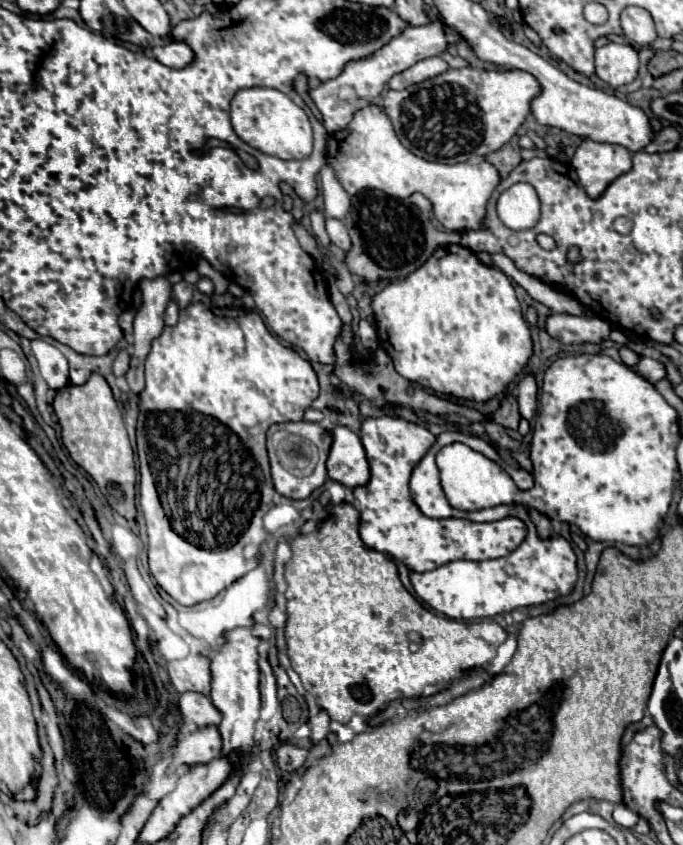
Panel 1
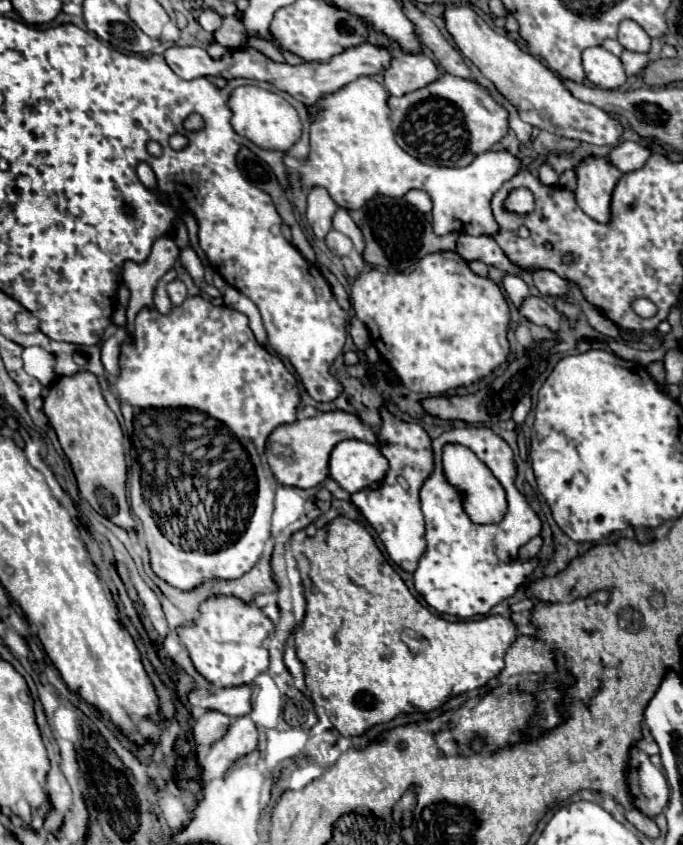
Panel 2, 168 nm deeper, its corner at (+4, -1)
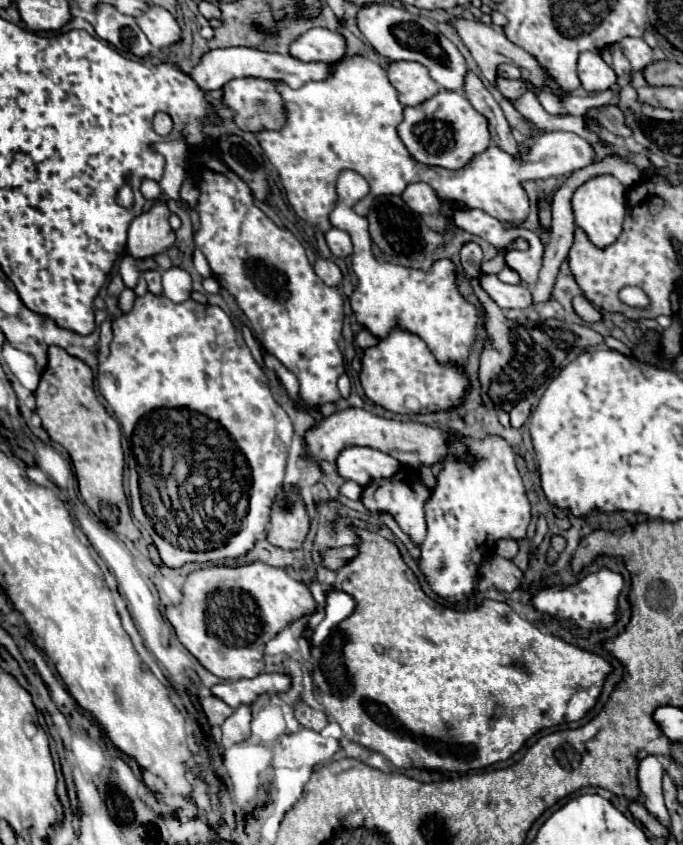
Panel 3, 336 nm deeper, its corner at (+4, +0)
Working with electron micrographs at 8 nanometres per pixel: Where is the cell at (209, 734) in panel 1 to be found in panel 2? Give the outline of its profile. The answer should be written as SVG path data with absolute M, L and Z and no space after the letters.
M206 711L200 719L196 719L194 743L212 745L212 743L220 741L226 735L230 723L232 723L232 719L228 715L220 715L218 711Z

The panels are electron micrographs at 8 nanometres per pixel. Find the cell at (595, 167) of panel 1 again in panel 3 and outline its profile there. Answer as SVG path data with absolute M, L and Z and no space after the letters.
M610 174L594 176L574 190L572 212L576 228L580 228L596 248L606 248L614 244L622 232L622 222L626 214L626 188L618 178Z

